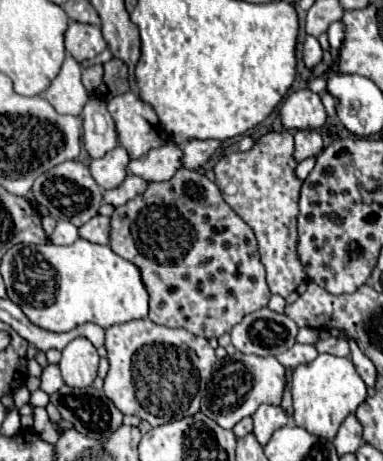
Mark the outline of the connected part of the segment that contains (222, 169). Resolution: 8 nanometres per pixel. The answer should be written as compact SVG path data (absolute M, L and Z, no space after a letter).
M288 130L266 132L248 152L226 154L214 164L214 182L222 198L254 230L270 292L282 298L306 282L300 260L296 258L296 214L302 180L294 176L296 160L292 158L292 146L292 134Z

